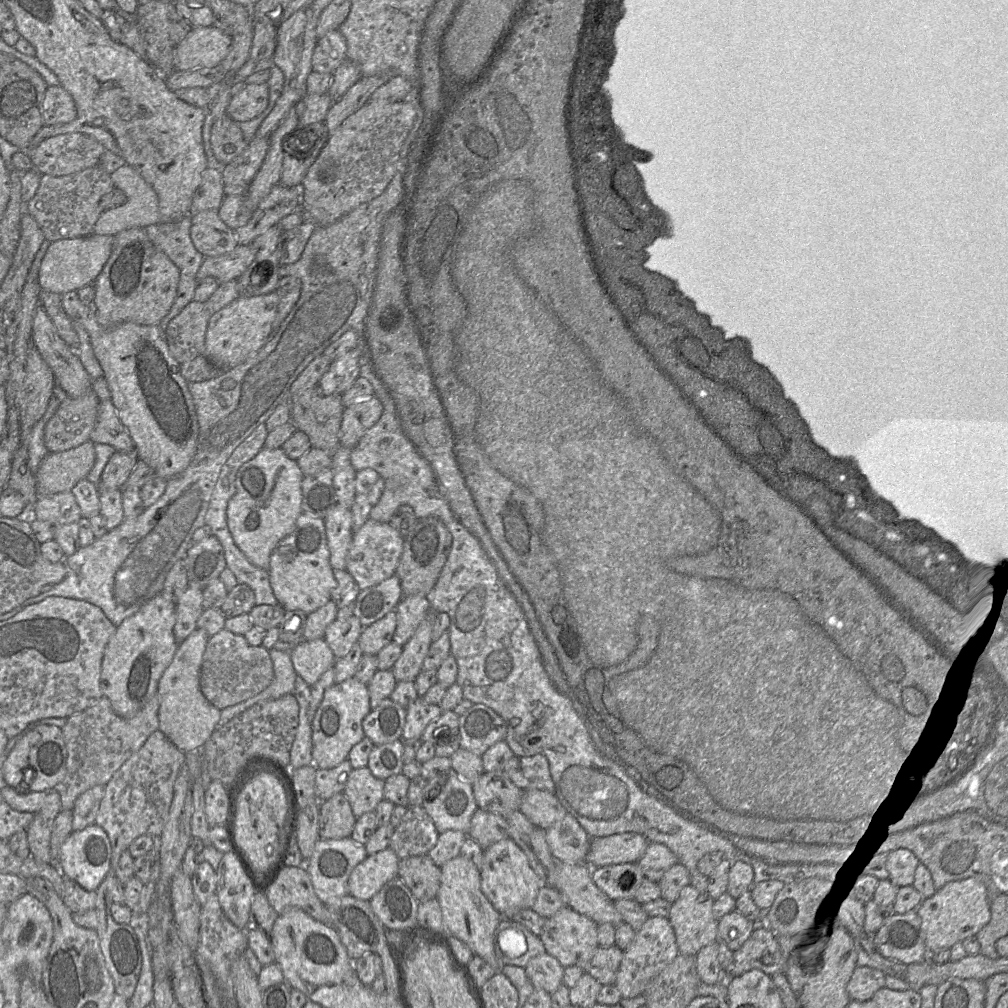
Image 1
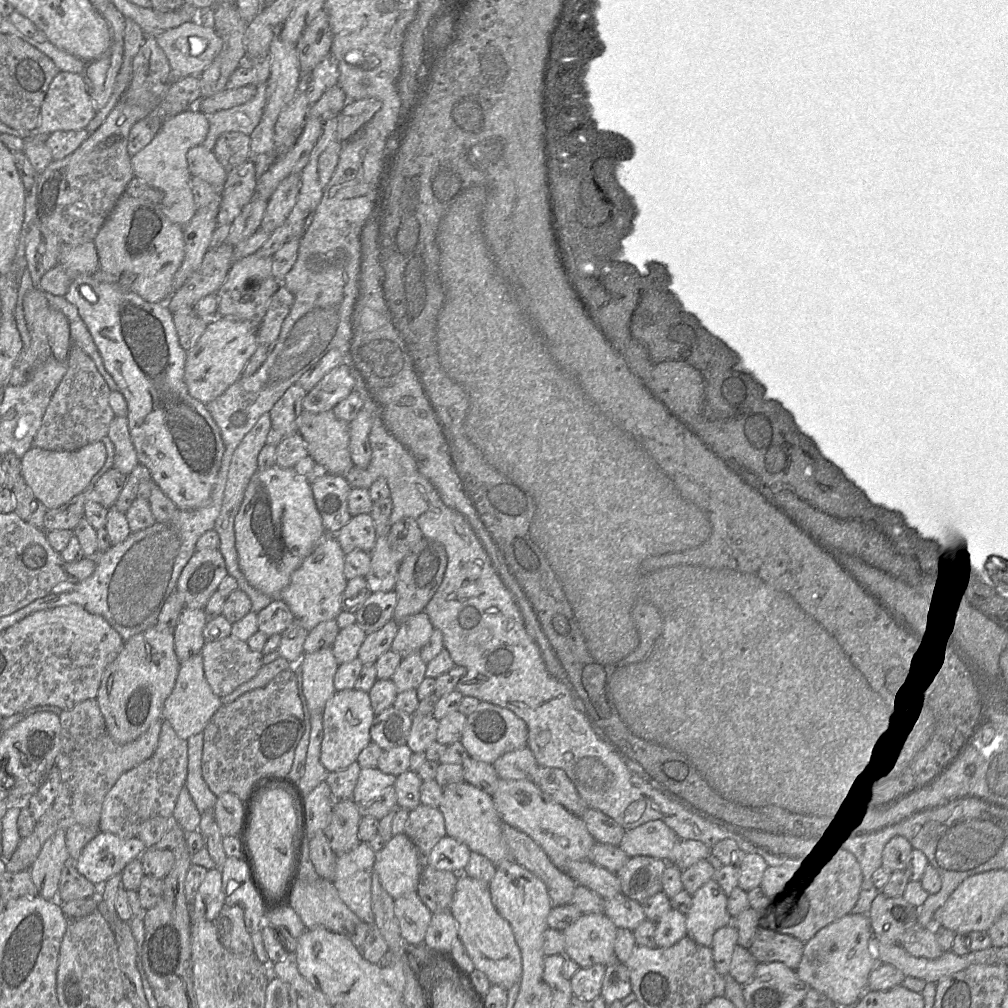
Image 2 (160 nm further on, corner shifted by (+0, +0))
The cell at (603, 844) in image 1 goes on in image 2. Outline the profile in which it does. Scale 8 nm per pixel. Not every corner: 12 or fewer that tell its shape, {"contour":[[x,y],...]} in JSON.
{"contour":[[661,820],[625,831],[619,844],[630,858],[669,864],[678,836]]}

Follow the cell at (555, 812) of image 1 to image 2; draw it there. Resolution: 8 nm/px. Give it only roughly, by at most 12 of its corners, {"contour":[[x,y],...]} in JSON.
{"contour":[[588,808],[580,816],[596,842],[618,846],[625,829]]}

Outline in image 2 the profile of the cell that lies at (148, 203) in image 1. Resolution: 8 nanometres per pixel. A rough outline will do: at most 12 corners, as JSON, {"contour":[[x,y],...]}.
{"contour":[[196,108],[167,117],[131,157],[134,176],[163,192],[168,219],[197,211],[187,152],[209,117]]}

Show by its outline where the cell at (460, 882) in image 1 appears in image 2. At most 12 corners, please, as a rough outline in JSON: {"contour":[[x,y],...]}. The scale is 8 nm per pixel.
{"contour":[[458,874],[450,911],[476,969],[510,989],[522,959],[488,884]]}

